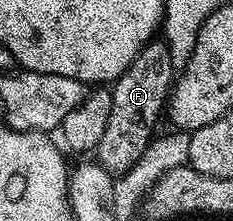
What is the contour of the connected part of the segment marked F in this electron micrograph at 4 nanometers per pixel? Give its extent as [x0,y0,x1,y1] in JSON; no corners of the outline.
[95,38,175,174]

